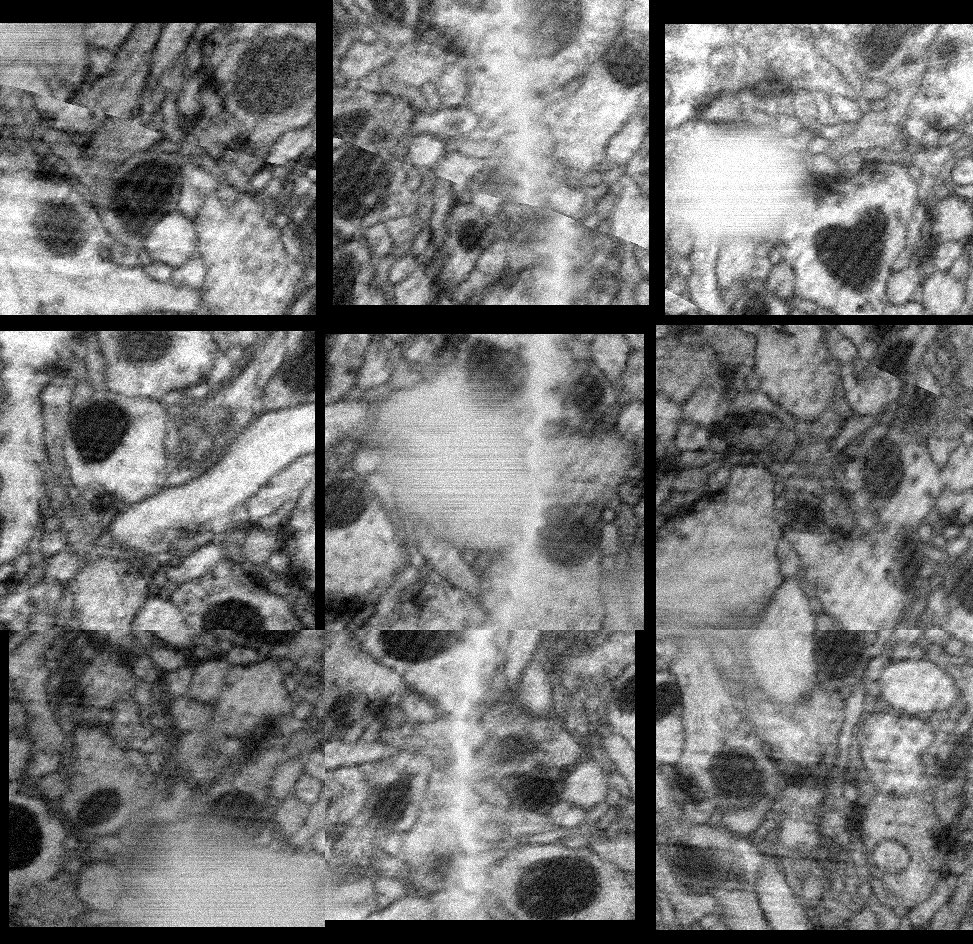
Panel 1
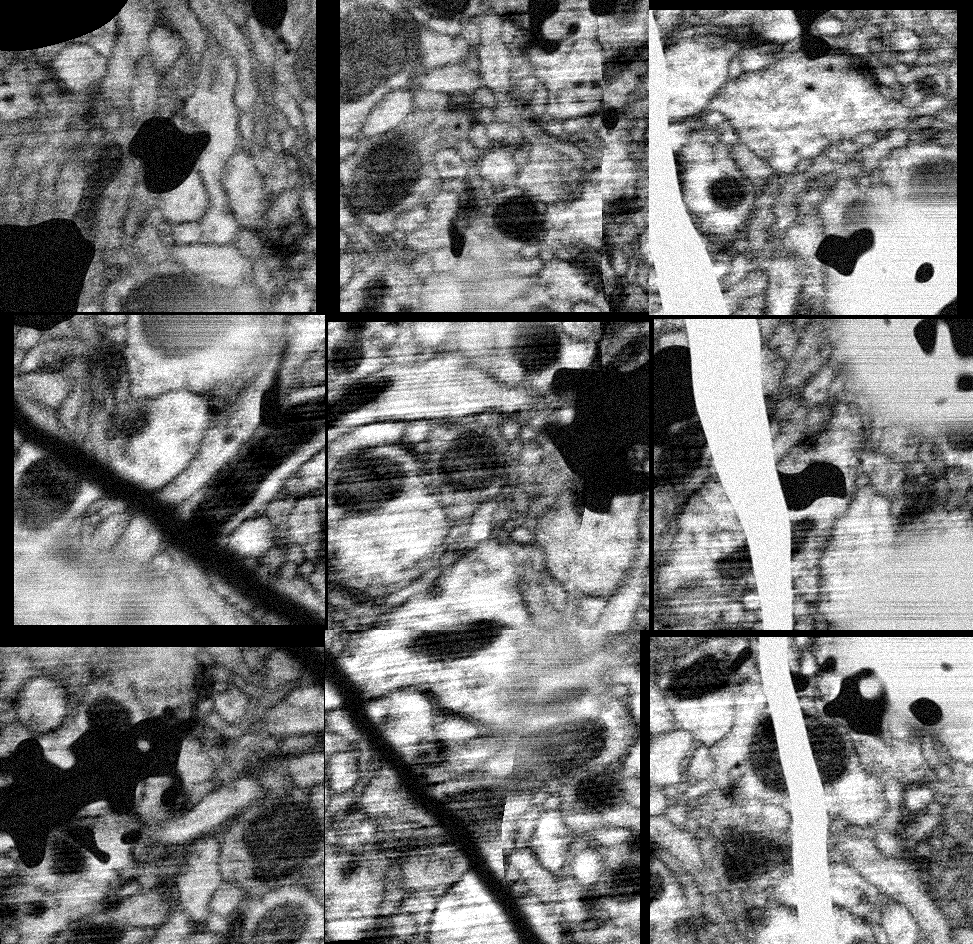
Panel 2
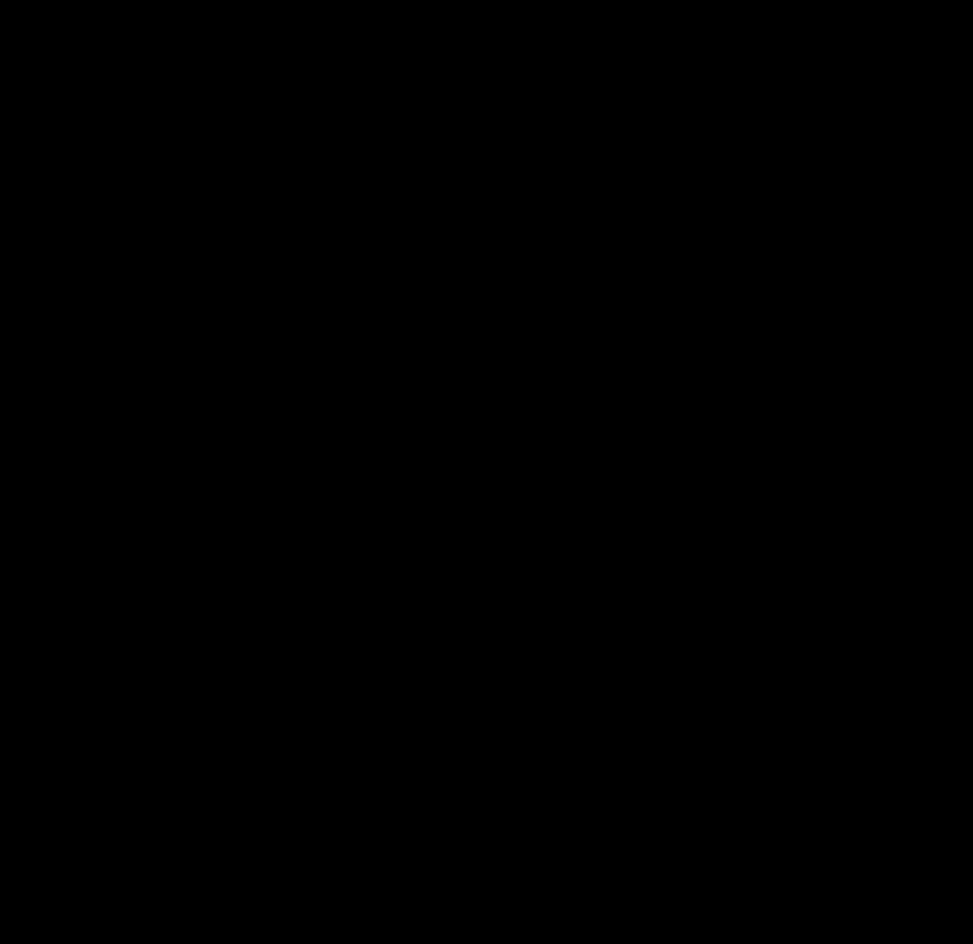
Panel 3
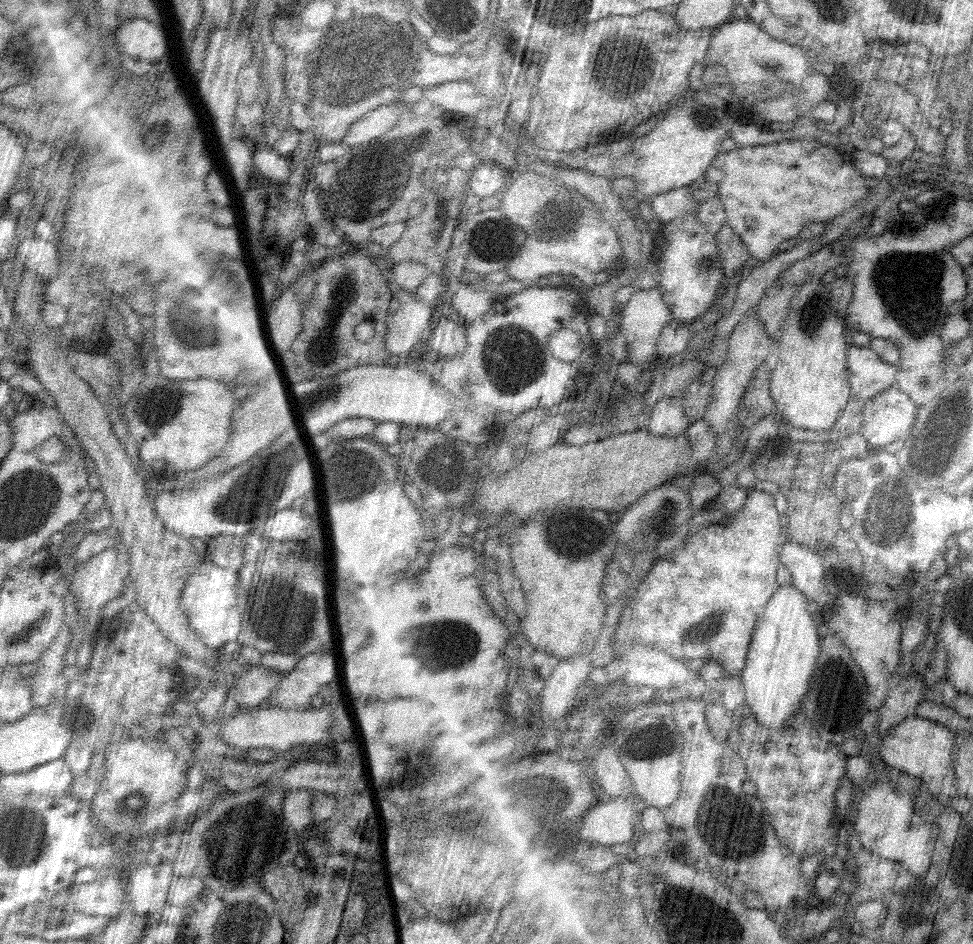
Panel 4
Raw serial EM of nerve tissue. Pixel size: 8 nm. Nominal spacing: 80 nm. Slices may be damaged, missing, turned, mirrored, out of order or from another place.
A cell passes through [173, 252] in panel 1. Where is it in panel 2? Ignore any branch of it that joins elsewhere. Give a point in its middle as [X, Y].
[181, 197]

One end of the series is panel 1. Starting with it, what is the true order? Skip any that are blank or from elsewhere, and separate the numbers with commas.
1, 4, 2

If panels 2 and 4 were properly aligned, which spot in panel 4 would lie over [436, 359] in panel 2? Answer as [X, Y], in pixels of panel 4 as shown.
[409, 362]

